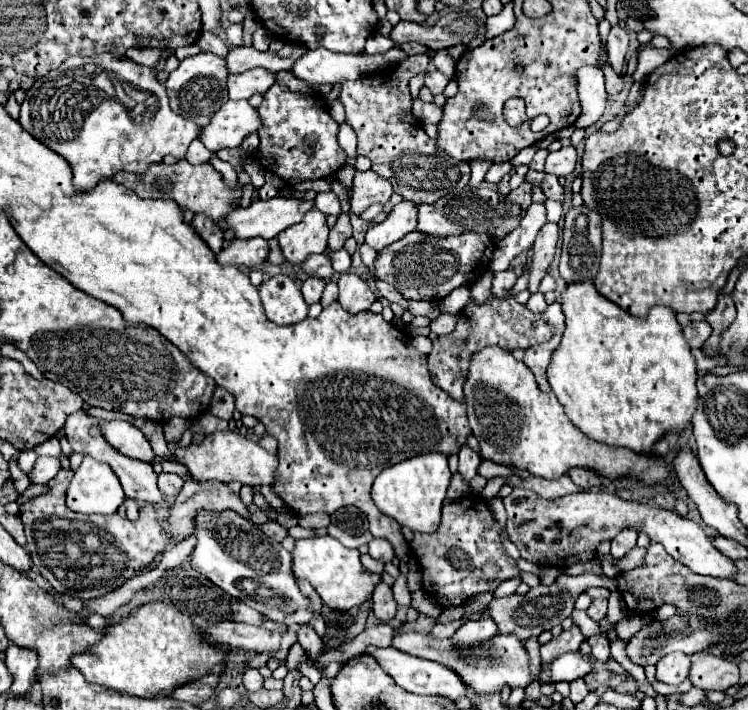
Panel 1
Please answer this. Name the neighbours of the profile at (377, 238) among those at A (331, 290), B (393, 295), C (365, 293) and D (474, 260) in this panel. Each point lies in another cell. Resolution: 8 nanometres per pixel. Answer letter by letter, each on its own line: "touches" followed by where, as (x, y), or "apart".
A: apart
B: apart
C: apart
D: touches (396, 241)

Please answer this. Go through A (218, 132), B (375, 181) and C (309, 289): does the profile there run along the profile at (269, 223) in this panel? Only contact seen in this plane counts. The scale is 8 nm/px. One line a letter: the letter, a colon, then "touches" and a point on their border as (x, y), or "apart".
A: apart
B: apart
C: apart

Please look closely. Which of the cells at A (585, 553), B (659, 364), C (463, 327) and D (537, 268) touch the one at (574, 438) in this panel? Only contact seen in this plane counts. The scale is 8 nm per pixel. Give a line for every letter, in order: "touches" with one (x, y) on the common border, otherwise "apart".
A: touches (548, 478)
B: touches (588, 435)
C: touches (470, 359)
D: apart

